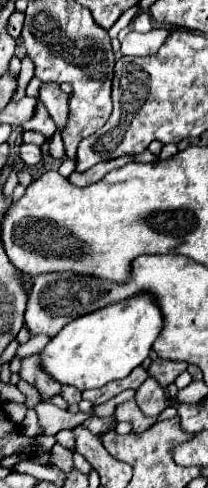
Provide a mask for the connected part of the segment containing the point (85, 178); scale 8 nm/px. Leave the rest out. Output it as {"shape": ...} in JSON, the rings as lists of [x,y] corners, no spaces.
{"shape":[[[123,155],[123,157],[111,159],[111,161],[103,161],[103,163],[87,169],[87,171],[83,171],[83,173],[73,171],[73,173],[69,175],[69,181],[71,181],[73,185],[77,185],[77,187],[85,187],[85,185],[91,185],[91,183],[99,181],[99,179],[101,179],[103,175],[107,175],[111,169],[123,167],[123,165],[129,163],[129,161],[133,161],[133,155]]]}

